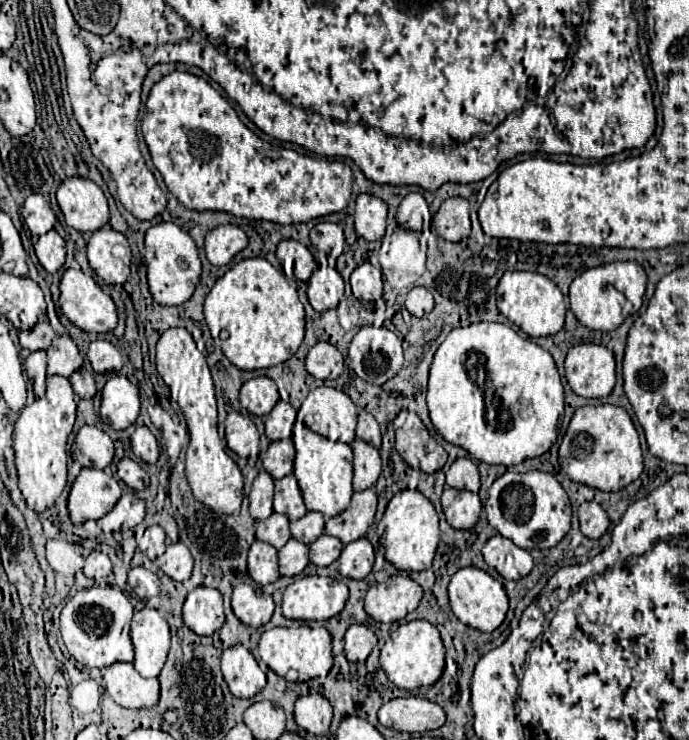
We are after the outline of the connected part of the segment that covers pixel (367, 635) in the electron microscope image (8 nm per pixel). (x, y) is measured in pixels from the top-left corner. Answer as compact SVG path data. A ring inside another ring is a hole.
M351 624L345 634L345 656L349 662L365 662L371 654L377 638L365 624Z

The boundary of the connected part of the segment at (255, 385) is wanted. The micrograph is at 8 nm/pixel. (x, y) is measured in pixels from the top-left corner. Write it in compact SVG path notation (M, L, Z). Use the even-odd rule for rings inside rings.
M251 378L241 388L241 406L255 416L265 416L279 402L277 386L271 378Z

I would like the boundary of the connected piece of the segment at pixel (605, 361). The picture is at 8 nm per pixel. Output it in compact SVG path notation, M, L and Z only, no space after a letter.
M601 344L573 346L565 358L565 378L577 396L609 396L615 386L615 356Z

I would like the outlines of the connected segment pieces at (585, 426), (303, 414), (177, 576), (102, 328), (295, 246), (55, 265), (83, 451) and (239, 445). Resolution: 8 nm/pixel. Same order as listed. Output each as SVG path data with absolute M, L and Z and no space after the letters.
M611 404L577 408L559 446L559 464L573 482L581 482L605 492L621 490L637 480L643 472L643 456L639 434L629 414Z
M319 386L311 390L299 408L296 419L311 432L333 442L349 444L355 438L357 408L345 392L335 388Z
M183 542L171 544L163 556L157 558L157 566L173 580L183 582L189 580L191 570L193 570L193 556L187 550L187 546Z
M69 268L63 274L59 288L61 288L61 298L59 298L61 312L75 326L79 326L85 332L93 332L93 334L105 334L105 332L115 330L115 326L117 326L117 310L115 310L115 304L113 304L111 296L105 294L101 290L101 286L91 276L85 276L81 270Z
M283 240L277 246L277 260L281 262L289 282L307 282L315 270L313 254L297 240Z
M49 230L37 240L35 254L41 266L53 274L65 264L65 240L55 230Z
M85 424L77 432L73 460L83 468L107 468L113 460L113 454L113 442L101 428Z
M241 412L227 414L225 438L227 438L227 446L241 458L247 458L255 448L259 448L257 426L249 416Z

